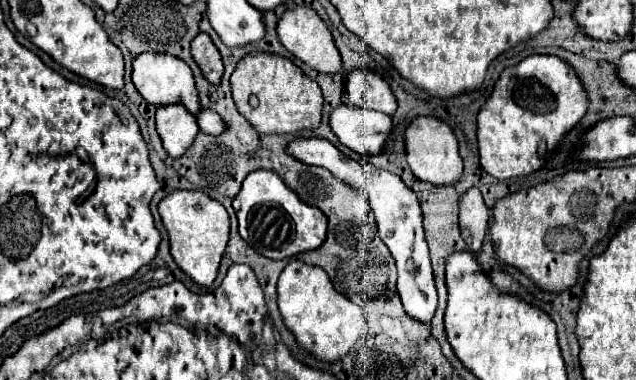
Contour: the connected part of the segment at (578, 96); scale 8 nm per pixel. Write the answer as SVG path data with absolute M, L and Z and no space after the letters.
M533 55L523 59L515 67L507 67L499 81L495 83L495 89L491 97L485 101L479 113L479 125L477 125L477 141L479 141L479 157L481 167L499 181L509 181L515 177L527 177L535 171L539 171L545 165L545 151L553 153L553 149L559 147L561 139L579 125L579 121L585 117L589 107L589 97L585 87L581 85L581 79L577 77L575 69L561 61L555 55Z

